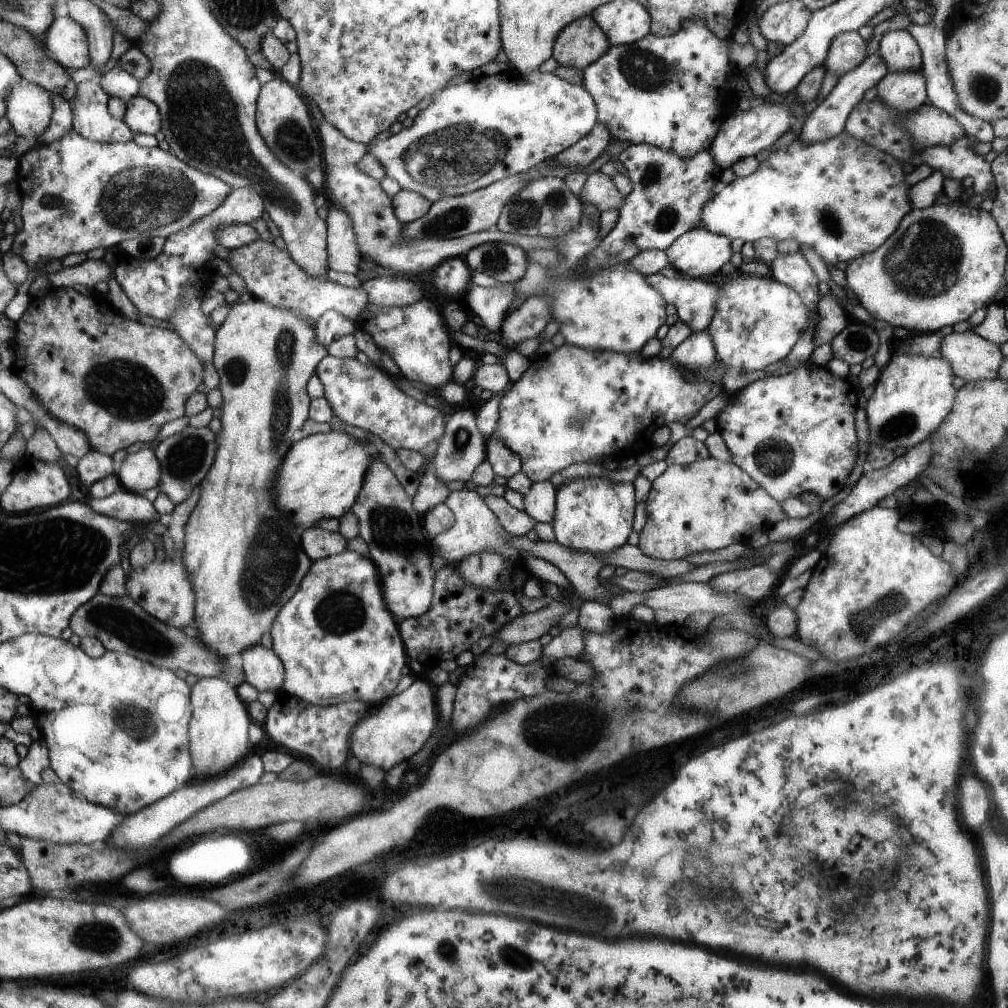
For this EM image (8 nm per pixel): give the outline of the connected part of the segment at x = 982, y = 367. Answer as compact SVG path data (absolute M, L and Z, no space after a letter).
M972 331L955 332L943 336L937 350L937 355L950 362L954 376L960 376L965 382L977 379L995 379L997 369L1005 356L1000 347L989 339L981 338Z

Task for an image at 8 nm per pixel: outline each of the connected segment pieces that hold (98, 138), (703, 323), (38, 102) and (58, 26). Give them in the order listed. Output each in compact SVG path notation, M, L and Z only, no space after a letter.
M95 79L77 84L71 105L73 130L98 143L132 141L136 133L124 119L117 119L109 114L109 98L110 94Z
M659 273L644 276L653 290L676 308L676 315L694 333L708 327L720 286L715 280L670 279Z
M23 80L11 89L6 118L17 137L41 138L53 120L53 112L51 92L45 87Z
M70 15L56 18L48 28L45 46L67 69L81 70L92 64L88 31Z

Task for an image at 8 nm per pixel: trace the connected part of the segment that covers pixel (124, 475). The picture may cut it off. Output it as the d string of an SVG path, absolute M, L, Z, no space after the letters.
M143 447L134 453L128 453L117 473L123 487L143 494L151 488L158 488L162 468L155 450Z

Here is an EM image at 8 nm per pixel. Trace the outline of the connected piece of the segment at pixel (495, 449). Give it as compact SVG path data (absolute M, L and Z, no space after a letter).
M492 434L486 438L485 452L484 459L491 465L495 475L508 479L520 471L519 455L509 450L503 441L499 441Z

